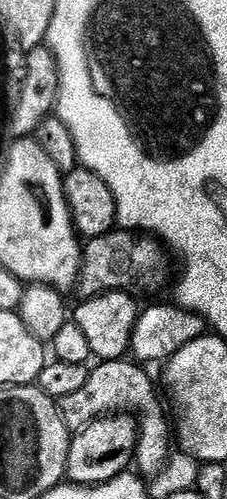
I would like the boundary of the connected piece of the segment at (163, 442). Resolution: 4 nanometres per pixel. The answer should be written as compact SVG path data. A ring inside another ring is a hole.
M119 360L116 362L99 361L91 369L88 380L72 396L64 396L60 400L60 409L64 424L71 432L81 432L85 426L91 426L98 418L127 413L140 417L140 461L136 470L139 475L153 480L167 473L172 461L170 442L172 446L172 422L168 410L162 407L158 399L158 390L154 382L145 374L143 367L134 360Z

